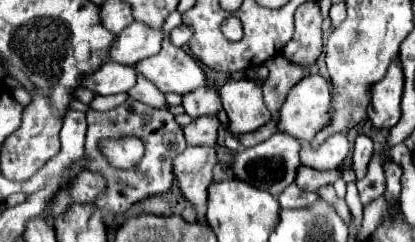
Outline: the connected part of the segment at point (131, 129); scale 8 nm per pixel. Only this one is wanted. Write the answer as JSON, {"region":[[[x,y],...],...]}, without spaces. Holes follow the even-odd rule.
{"region":[[[128,98],[124,104],[120,104],[118,108],[110,110],[110,112],[88,110],[86,120],[88,120],[86,156],[90,160],[88,170],[100,172],[108,180],[106,192],[102,192],[94,202],[104,214],[108,214],[108,212],[122,214],[134,202],[144,200],[144,198],[148,198],[152,194],[164,194],[174,184],[172,160],[180,152],[184,152],[186,142],[184,142],[184,136],[182,136],[182,128],[176,124],[176,120],[174,120],[174,116],[170,112],[148,108],[146,104]],[[120,136],[138,136],[138,140],[144,140],[144,160],[140,160],[140,164],[136,168],[126,168],[126,170],[112,168],[108,164],[108,158],[100,152],[98,144],[102,140],[118,140]]]}

